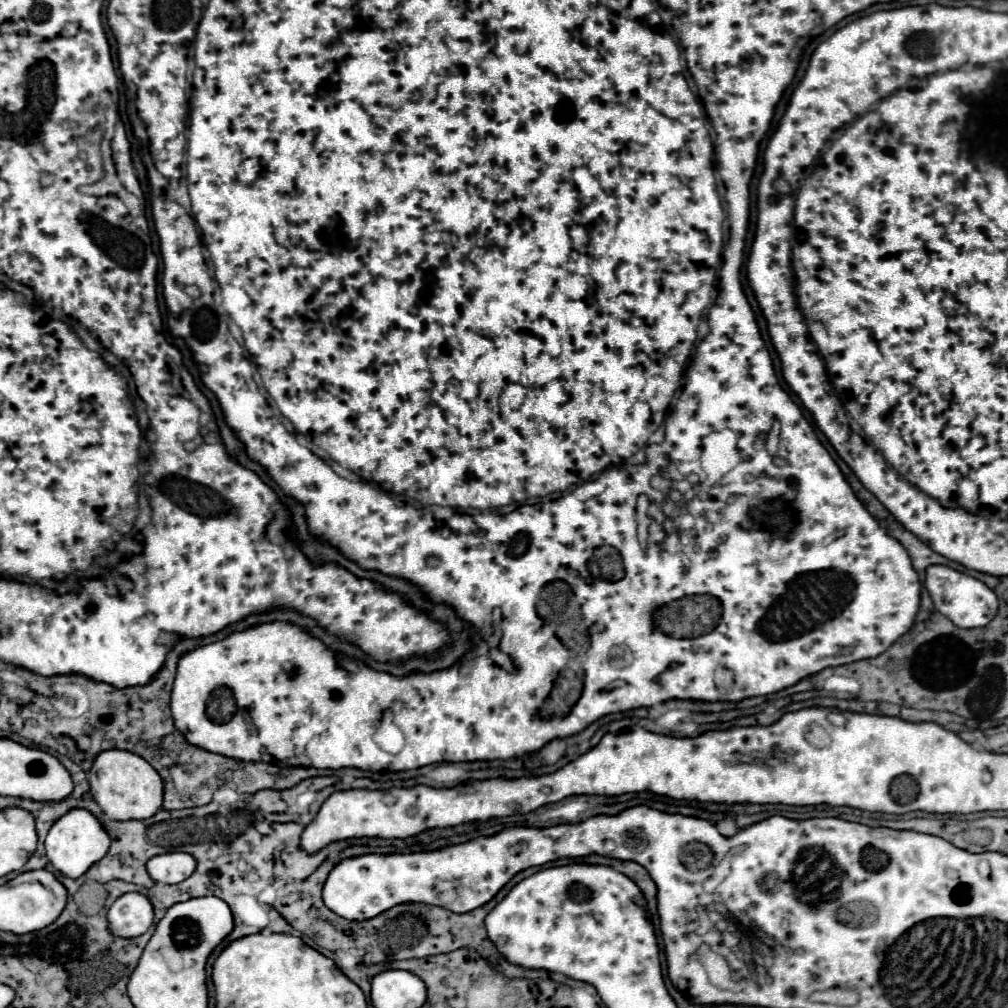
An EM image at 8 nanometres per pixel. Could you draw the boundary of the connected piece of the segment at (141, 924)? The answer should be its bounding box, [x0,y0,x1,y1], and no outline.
[107,892,153,938]

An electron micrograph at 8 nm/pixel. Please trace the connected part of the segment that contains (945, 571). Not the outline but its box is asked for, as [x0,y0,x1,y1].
[925,564,999,628]

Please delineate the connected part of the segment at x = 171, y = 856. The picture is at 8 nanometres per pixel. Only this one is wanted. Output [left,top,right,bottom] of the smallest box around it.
[147,852,195,884]

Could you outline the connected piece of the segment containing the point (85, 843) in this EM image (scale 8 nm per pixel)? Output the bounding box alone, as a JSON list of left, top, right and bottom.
[45,808,111,878]

